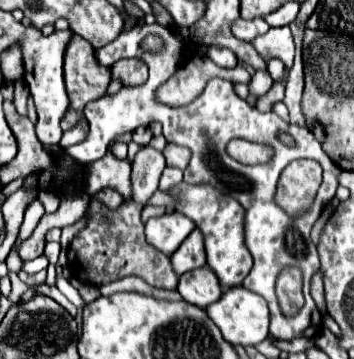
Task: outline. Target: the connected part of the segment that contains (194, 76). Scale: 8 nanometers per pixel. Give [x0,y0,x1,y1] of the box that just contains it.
[158,56,250,106]

